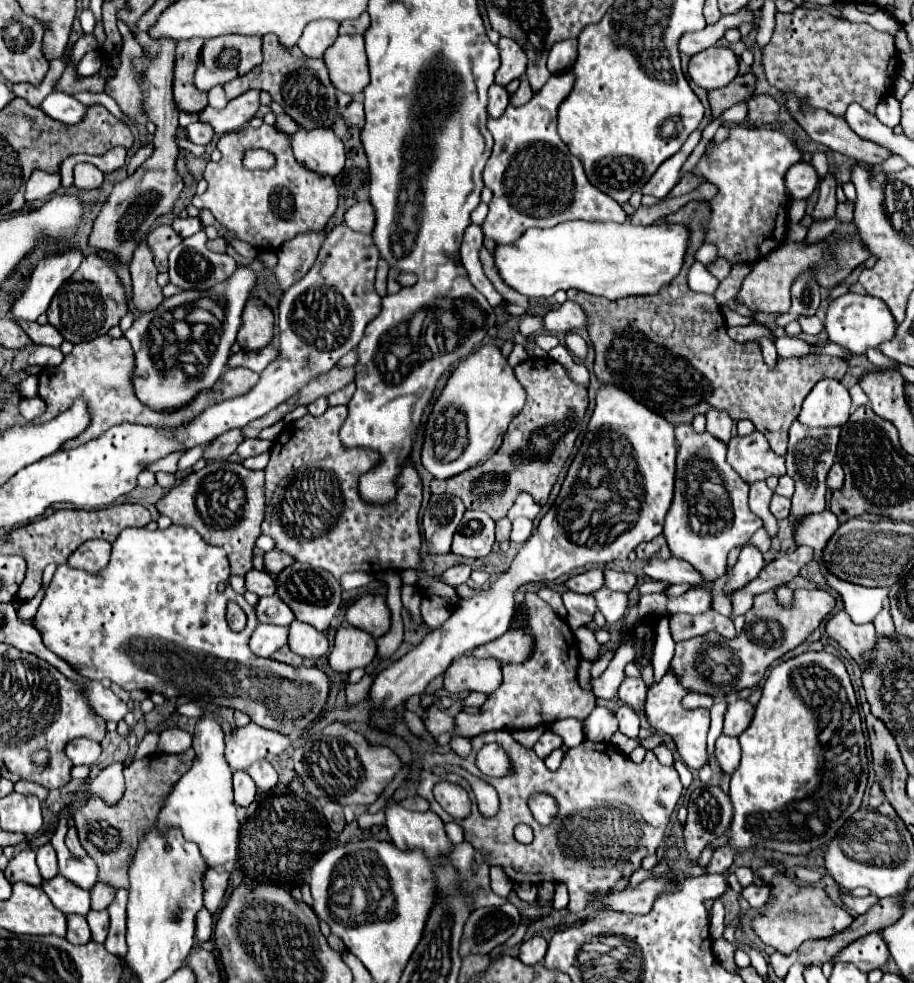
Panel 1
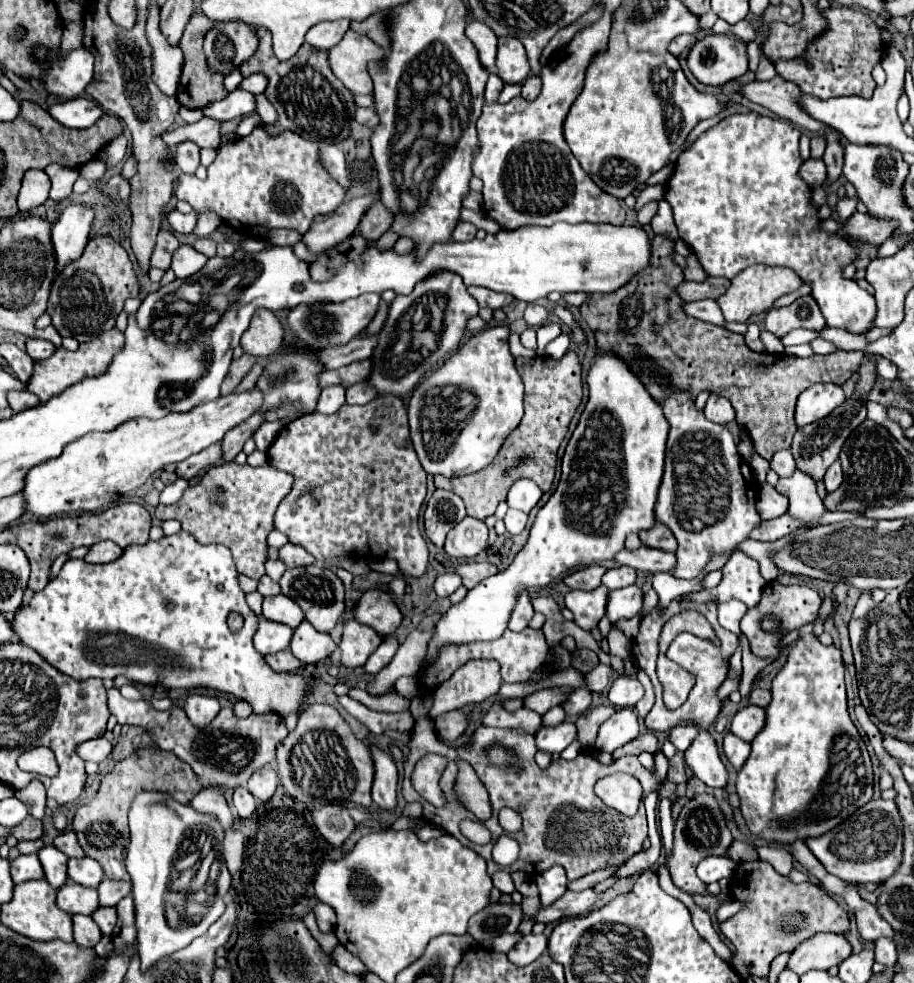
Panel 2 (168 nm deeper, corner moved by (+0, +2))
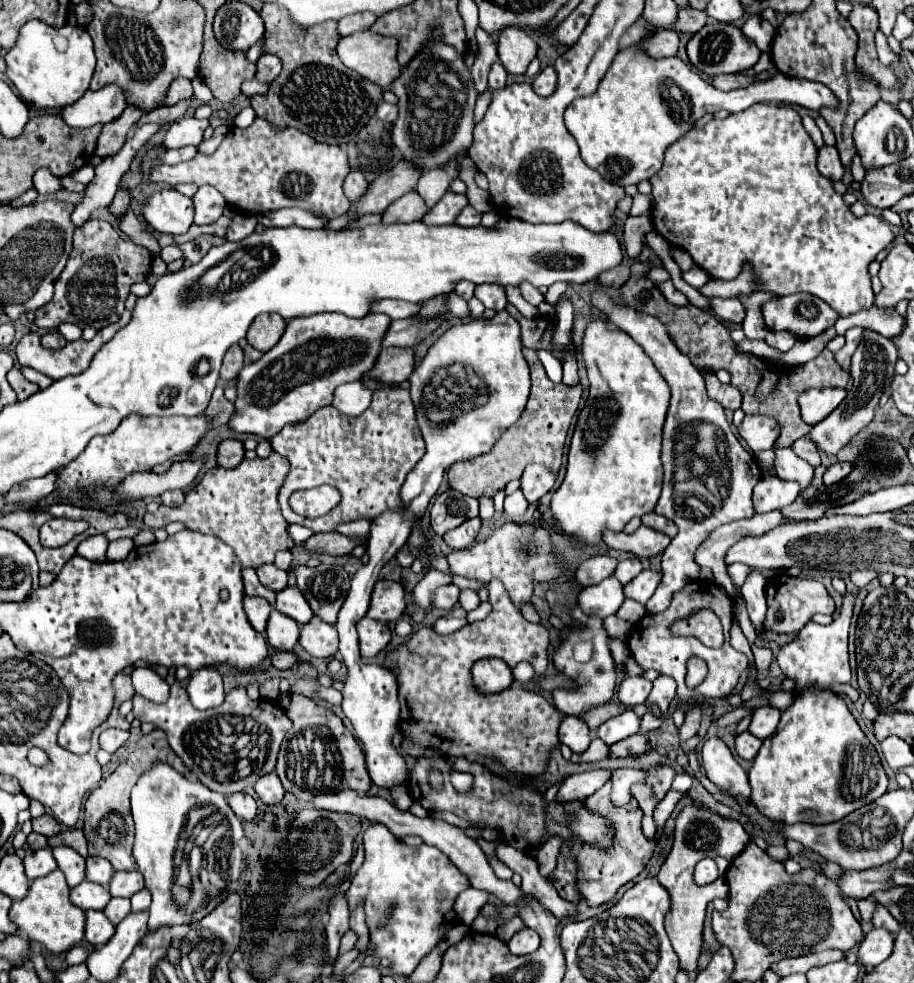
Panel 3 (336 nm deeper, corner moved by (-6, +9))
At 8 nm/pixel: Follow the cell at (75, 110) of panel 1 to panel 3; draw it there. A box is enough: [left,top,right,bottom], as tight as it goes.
[61,85,125,127]

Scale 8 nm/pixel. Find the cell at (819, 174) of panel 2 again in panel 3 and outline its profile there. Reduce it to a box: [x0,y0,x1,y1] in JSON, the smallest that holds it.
[817,147,843,181]

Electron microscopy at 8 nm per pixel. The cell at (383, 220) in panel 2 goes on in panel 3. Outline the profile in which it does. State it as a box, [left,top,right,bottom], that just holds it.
[383,191,429,225]

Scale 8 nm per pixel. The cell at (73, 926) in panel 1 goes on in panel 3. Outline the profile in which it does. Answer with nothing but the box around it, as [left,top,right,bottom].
[85,909,115,947]

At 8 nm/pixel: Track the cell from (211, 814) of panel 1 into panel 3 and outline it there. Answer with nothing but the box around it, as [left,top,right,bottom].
[187,667,225,711]

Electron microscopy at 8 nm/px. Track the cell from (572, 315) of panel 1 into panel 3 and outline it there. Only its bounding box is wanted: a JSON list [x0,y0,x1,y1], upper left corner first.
[521,283,545,307]

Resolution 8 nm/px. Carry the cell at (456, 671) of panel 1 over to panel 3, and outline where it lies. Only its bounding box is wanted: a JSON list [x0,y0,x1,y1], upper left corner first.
[471,657,513,695]

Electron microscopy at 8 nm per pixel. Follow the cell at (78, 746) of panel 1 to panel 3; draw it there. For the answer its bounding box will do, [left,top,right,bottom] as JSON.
[99,729,129,753]

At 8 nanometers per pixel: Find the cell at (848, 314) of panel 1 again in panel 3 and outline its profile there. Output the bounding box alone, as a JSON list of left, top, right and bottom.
[649,103,893,317]

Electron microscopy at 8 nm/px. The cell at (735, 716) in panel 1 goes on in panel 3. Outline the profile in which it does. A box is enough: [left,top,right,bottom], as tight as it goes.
[749,705,779,739]

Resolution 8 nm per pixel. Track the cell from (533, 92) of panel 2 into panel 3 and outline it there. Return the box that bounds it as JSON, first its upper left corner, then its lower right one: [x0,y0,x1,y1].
[533,67,557,95]

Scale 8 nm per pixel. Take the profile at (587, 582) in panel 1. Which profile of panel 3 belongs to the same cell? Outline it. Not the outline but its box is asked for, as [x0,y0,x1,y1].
[575,555,617,587]

